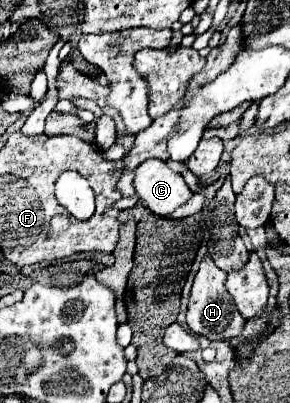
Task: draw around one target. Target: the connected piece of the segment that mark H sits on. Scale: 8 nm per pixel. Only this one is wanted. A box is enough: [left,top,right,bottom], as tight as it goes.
[187,256,245,340]

